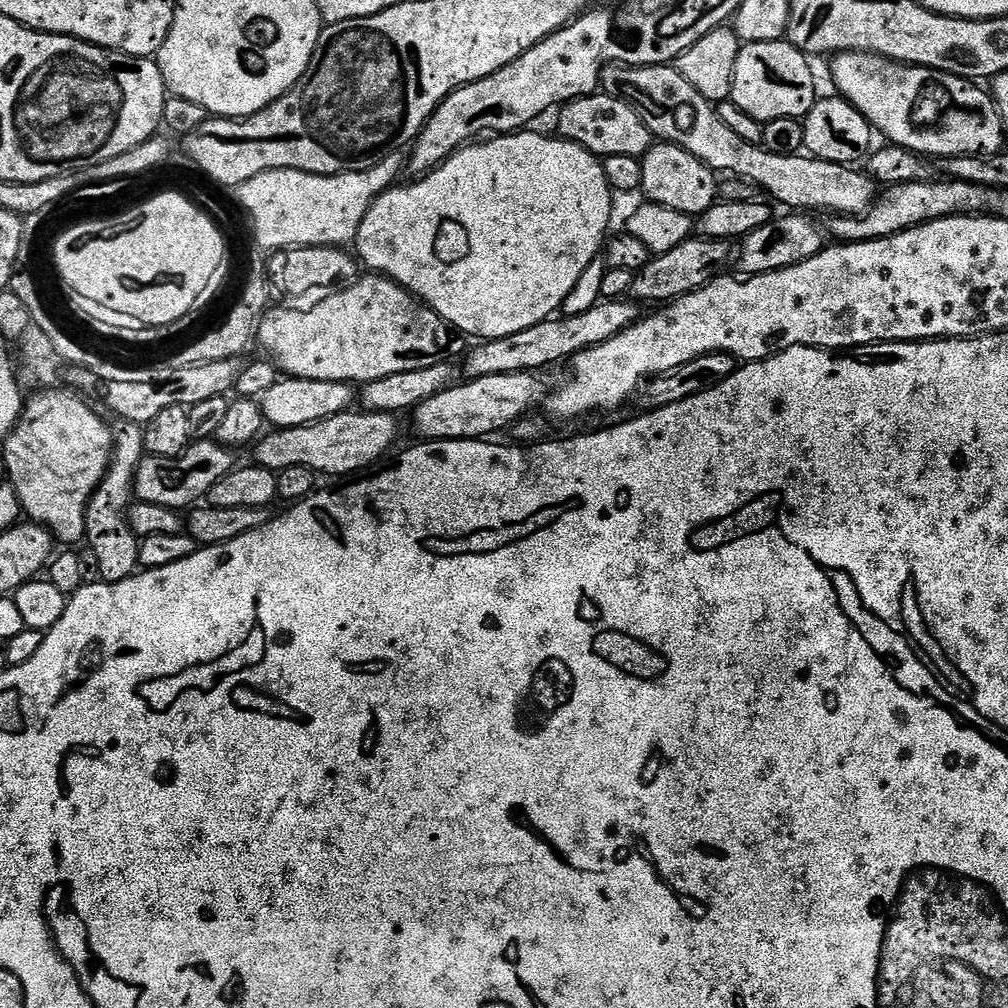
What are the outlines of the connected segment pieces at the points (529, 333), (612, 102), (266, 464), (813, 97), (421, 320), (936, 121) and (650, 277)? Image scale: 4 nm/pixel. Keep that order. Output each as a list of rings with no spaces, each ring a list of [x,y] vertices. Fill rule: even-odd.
[[[628,298],[604,300],[590,310],[586,310],[586,314],[561,315],[559,318],[538,322],[538,326],[530,326],[530,330],[520,330],[518,334],[477,343],[477,348],[473,352],[471,349],[463,357],[463,379],[477,380],[490,378],[494,374],[514,374],[515,372],[536,374],[541,371],[539,368],[548,368],[551,364],[562,363],[563,360],[571,361],[580,352],[585,352],[588,348],[596,348],[641,319],[642,312],[635,307],[639,308]]]
[[[603,94],[583,96],[563,105],[558,115],[560,115],[559,135],[565,140],[582,146],[597,158],[614,154],[643,158],[654,143],[654,137],[646,122],[630,105],[618,98],[610,98]]]
[[[349,410],[310,426],[272,430],[255,445],[255,463],[277,474],[290,466],[306,466],[317,474],[325,472],[328,476],[351,477],[385,459],[383,456],[395,446],[400,436],[400,424],[396,420],[399,419],[391,412]]]
[[[787,39],[744,44],[738,54],[738,62],[734,66],[734,82],[732,83],[731,103],[737,104],[745,114],[755,120],[800,120],[808,115],[818,99],[816,80],[812,77],[809,57],[799,52]]]
[[[379,274],[364,275],[368,276],[363,277],[363,275],[361,275],[359,279],[357,279],[355,282],[349,283],[347,286],[341,287],[340,289],[344,288],[341,290],[341,292],[333,291],[331,294],[328,294],[333,294],[333,296],[328,296],[325,298],[325,300],[318,301],[317,304],[313,306],[313,308],[308,308],[305,310],[305,312],[299,312],[299,307],[296,306],[279,306],[280,308],[274,309],[275,307],[273,307],[271,310],[265,311],[264,318],[263,320],[261,320],[258,329],[258,344],[261,344],[261,346],[264,347],[266,351],[268,351],[268,354],[266,354],[267,359],[271,361],[271,363],[275,364],[277,369],[279,369],[279,371],[283,373],[285,377],[295,378],[298,380],[321,380],[322,382],[342,382],[343,384],[350,384],[353,386],[363,386],[365,384],[369,384],[370,382],[374,382],[378,378],[390,378],[390,374],[406,374],[406,370],[426,370],[426,366],[438,366],[439,364],[447,364],[453,358],[456,358],[452,356],[457,356],[457,358],[460,358],[465,355],[466,347],[464,348],[463,344],[463,342],[465,343],[465,341],[461,339],[459,335],[454,334],[453,329],[444,321],[442,317],[439,316],[439,314],[436,311],[434,311],[433,308],[430,308],[427,304],[417,300],[416,297],[412,295],[412,293],[408,292],[407,290],[405,290],[405,288],[400,287],[400,285],[388,279],[387,276],[382,276]]]
[[[842,52],[831,57],[835,91],[868,119],[889,145],[919,152],[925,158],[994,156],[1005,147],[1006,126],[996,101],[979,83],[949,72],[917,68],[871,56]]]
[[[693,238],[682,242],[682,246],[678,246],[674,250],[670,250],[670,254],[662,254],[661,256],[653,256],[652,260],[644,267],[641,272],[635,273],[632,277],[631,299],[636,302],[645,300],[648,304],[656,304],[652,306],[660,306],[665,302],[671,302],[685,296],[691,292],[696,292],[700,288],[704,288],[711,280],[719,280],[721,276],[729,271],[728,267],[733,267],[734,261],[737,259],[738,252],[731,240],[709,240],[707,238]]]

